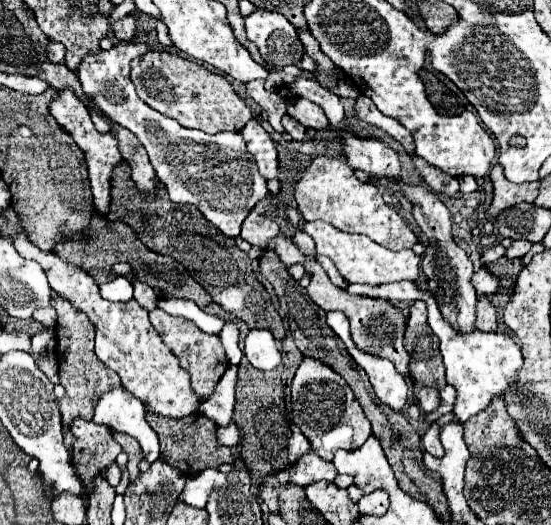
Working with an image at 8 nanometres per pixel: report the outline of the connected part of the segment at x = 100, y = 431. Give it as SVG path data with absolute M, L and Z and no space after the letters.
M77 420L73 422L71 434L75 436L71 460L75 464L77 476L81 478L85 492L89 490L89 478L97 474L97 470L105 472L105 468L117 458L121 446L115 442L113 432L107 426Z

